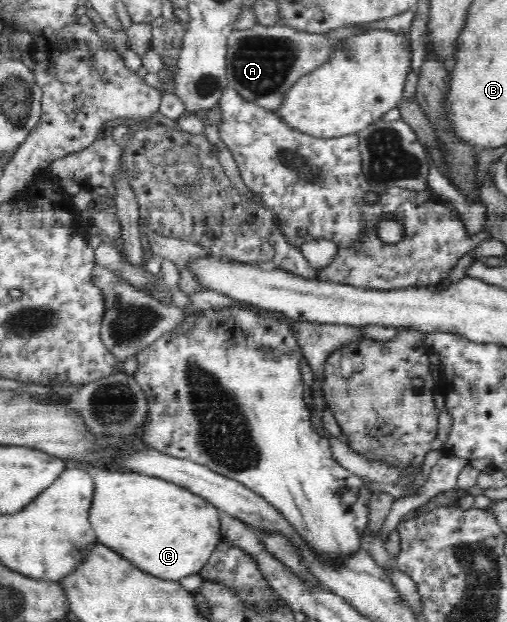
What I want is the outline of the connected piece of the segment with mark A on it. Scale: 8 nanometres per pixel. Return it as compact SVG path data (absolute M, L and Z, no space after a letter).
M256 24L250 30L234 30L227 38L226 77L229 87L256 107L272 112L279 110L290 88L302 76L325 63L335 43L340 42L336 35L333 39L326 35L299 31L282 24L262 26Z

